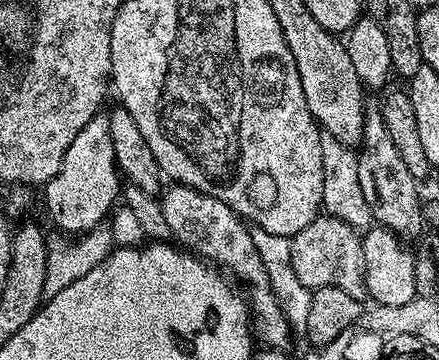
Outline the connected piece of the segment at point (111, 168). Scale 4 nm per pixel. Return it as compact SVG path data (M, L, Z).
M98 115L75 135L71 147L67 147L67 155L63 155L63 163L59 163L59 171L43 186L45 209L62 234L80 235L98 228L110 216L122 189L123 178L115 163L115 147L111 147L109 119Z

